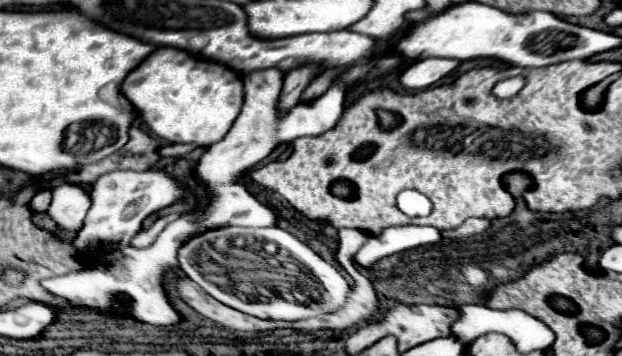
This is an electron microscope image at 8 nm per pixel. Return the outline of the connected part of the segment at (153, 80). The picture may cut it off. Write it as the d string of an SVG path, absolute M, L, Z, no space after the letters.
M156 48L122 82L122 94L134 104L148 128L168 142L208 146L226 136L242 106L242 80L224 64L200 60L178 48Z

